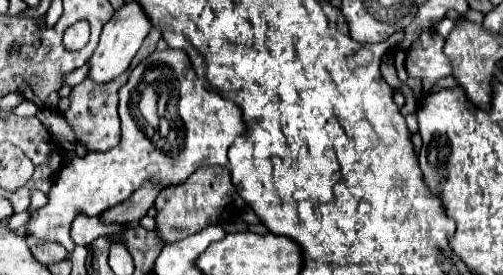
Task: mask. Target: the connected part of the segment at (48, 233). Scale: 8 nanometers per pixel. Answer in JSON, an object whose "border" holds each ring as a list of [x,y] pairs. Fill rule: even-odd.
{"border":[[[172,49],[154,51],[144,63],[132,69],[128,83],[119,91],[120,143],[104,153],[86,153],[84,157],[76,155],[68,167],[62,167],[56,183],[48,191],[48,205],[40,211],[32,211],[28,233],[40,243],[58,241],[68,249],[68,253],[72,253],[74,241],[70,239],[70,225],[78,213],[100,215],[104,209],[130,197],[130,193],[134,193],[146,181],[162,187],[174,187],[184,183],[200,167],[228,165],[226,153],[234,139],[242,133],[242,127],[238,123],[238,113],[228,115],[226,109],[228,101],[222,99],[218,93],[212,93],[196,79],[186,53]],[[154,67],[160,71],[162,85],[170,85],[170,93],[174,93],[172,107],[176,109],[176,115],[168,121],[170,129],[166,131],[164,141],[162,135],[158,135],[158,129],[146,131],[148,127],[138,113],[140,85],[146,73]],[[156,143],[166,143],[166,153],[162,153]]]}

